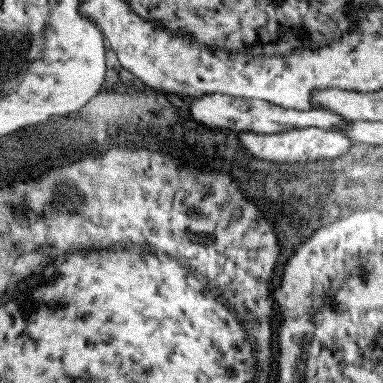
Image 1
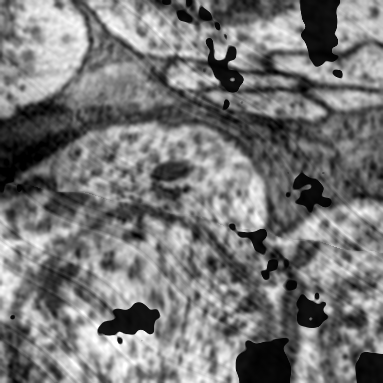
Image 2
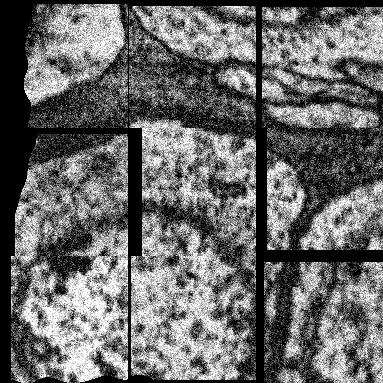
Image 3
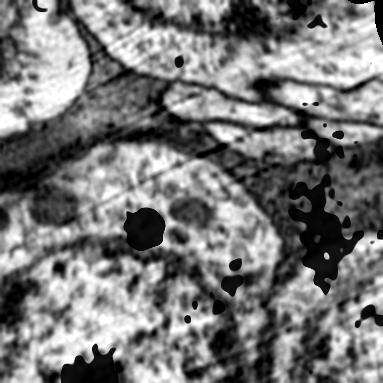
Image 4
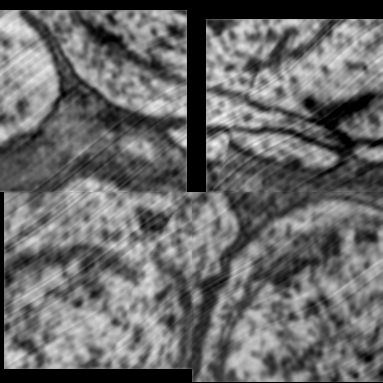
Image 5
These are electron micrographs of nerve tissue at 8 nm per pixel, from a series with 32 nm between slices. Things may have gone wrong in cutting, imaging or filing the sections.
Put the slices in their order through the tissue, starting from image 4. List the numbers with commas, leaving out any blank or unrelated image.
4, 2, 1, 3, 5

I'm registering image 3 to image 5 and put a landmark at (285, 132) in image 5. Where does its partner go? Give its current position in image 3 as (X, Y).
(329, 100)

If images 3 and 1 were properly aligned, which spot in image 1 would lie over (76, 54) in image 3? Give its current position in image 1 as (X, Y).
(59, 90)

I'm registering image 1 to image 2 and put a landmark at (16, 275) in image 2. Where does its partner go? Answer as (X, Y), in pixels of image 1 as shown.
(0, 276)

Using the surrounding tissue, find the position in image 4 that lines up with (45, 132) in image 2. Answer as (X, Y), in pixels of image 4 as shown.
(59, 147)

